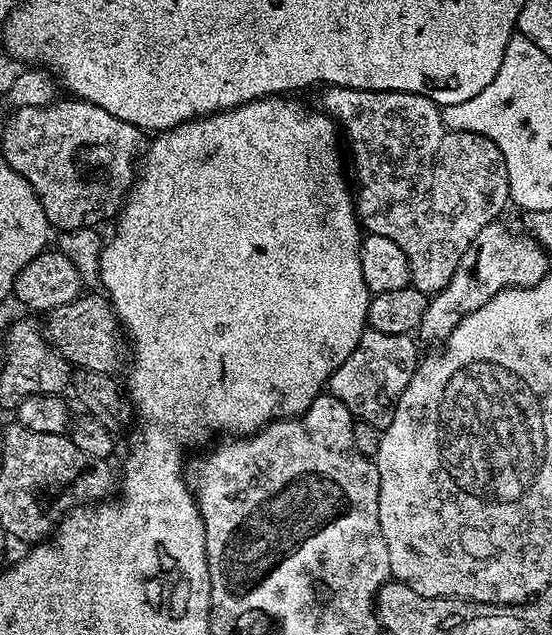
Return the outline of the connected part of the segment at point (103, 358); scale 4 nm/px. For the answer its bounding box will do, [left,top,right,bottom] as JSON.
[44,292,128,376]

